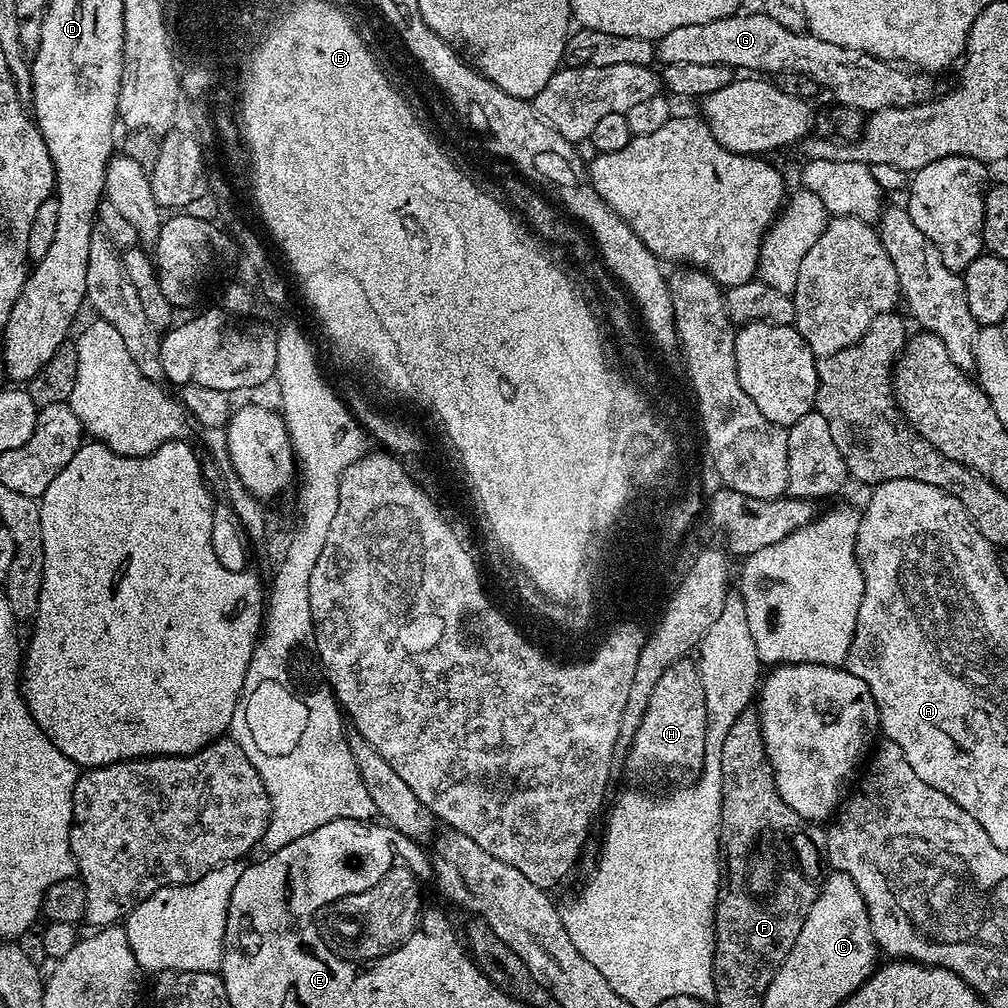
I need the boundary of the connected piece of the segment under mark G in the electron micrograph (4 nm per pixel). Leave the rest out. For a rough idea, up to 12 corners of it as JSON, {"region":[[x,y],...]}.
{"region":[[759,10],[678,26],[656,60],[806,74],[865,114],[933,77],[786,30]]}

